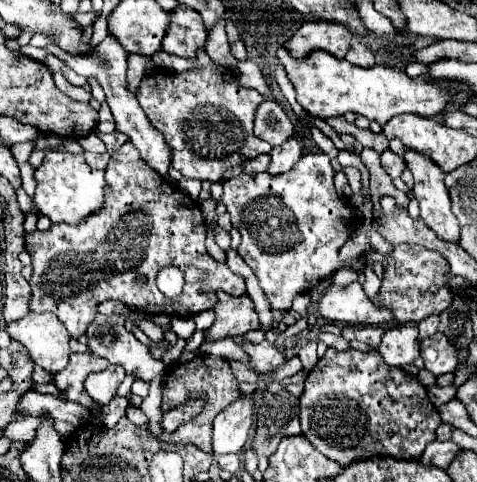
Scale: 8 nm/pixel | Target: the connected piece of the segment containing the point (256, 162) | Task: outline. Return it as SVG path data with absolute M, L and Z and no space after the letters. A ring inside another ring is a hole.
M260 154L244 162L242 171L246 174L265 172L271 162L269 154Z

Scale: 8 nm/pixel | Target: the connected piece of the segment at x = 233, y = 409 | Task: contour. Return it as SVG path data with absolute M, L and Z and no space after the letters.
M244 394L214 418L214 454L240 452L254 424L254 396Z

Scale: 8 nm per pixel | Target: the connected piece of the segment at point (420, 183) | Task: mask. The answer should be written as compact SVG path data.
M406 148L404 154L406 160L406 168L414 174L414 196L420 202L420 216L426 222L428 228L432 228L436 232L438 238L446 240L446 242L458 242L460 240L460 226L456 216L450 210L450 196L448 196L448 188L444 186L444 172L430 160L424 158L424 154L416 154L414 150Z

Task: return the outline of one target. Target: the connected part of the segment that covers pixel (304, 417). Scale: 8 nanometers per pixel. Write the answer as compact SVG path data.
M328 348L326 354L318 360L316 368L308 372L304 380L304 392L300 396L300 424L302 434L330 460L340 464L352 464L356 460L366 460L376 454L388 454L394 458L412 460L418 458L426 444L436 438L436 428L440 426L440 414L428 400L428 390L414 374L404 372L402 368L386 366L382 358L378 358L376 350L360 352L360 350L344 350L338 352Z

